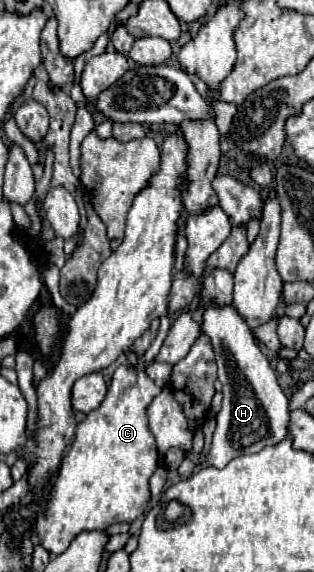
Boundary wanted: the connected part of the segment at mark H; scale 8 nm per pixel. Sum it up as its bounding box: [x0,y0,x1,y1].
[204,305,290,467]

